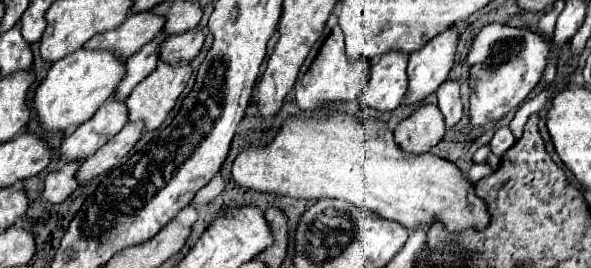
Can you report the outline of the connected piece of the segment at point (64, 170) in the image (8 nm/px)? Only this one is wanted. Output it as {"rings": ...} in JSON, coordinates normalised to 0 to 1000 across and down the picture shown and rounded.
{"rings":[[[129,601],[129,608],[108,608],[95,638],[85,638],[74,675],[71,743],[91,765],[112,750],[112,735],[118,735],[132,705],[132,683],[125,668],[125,646],[132,638],[132,623],[135,608]]]}

